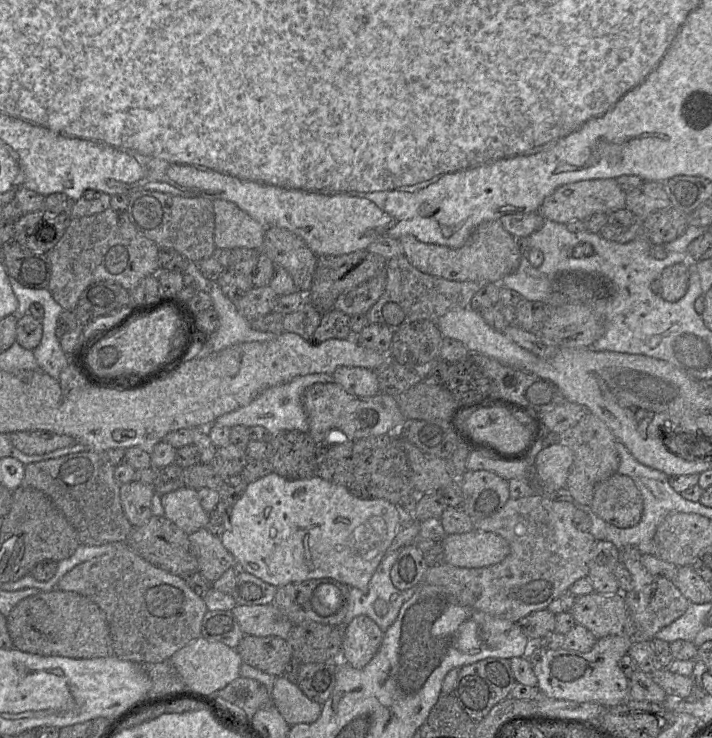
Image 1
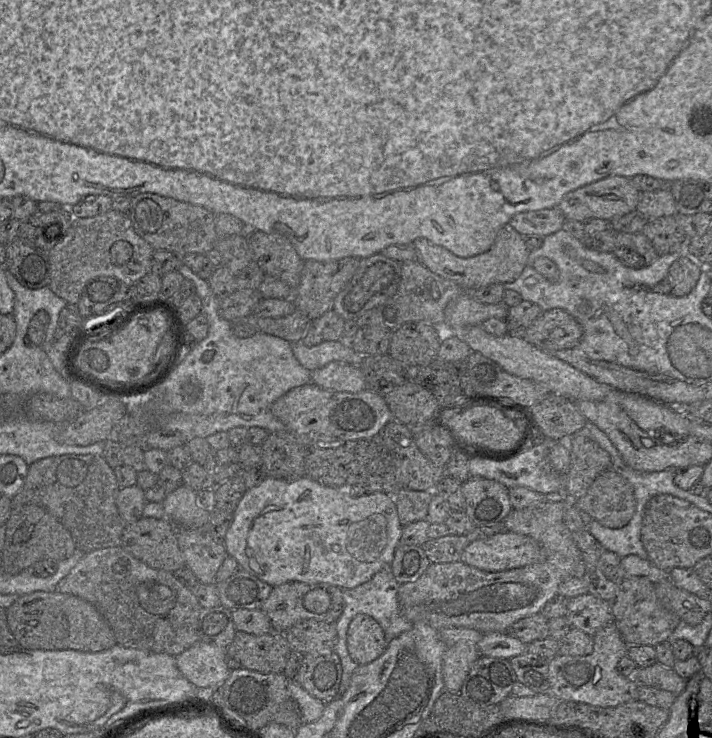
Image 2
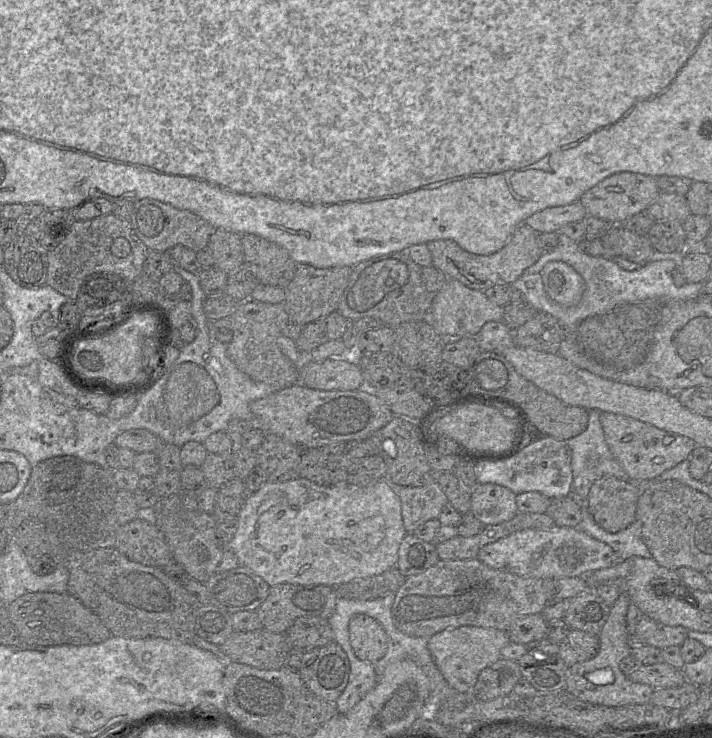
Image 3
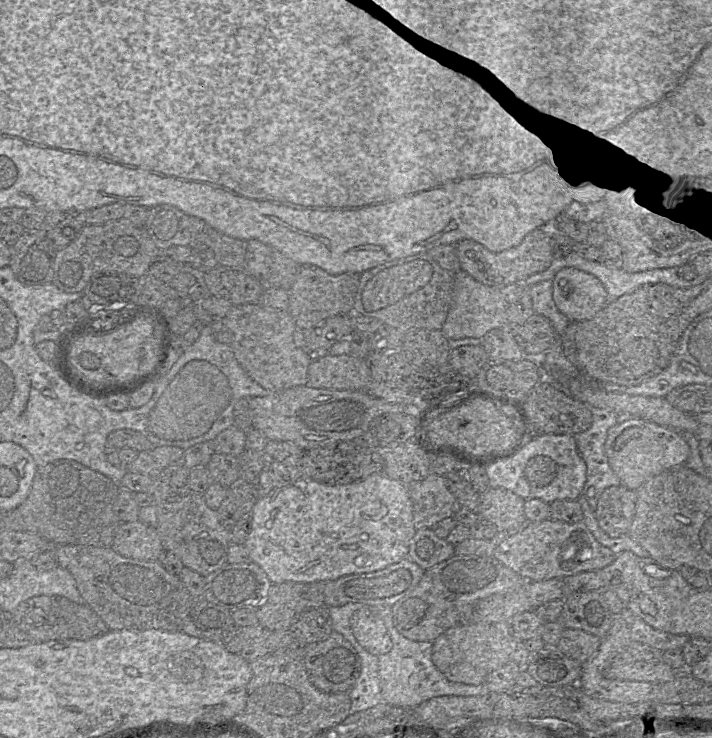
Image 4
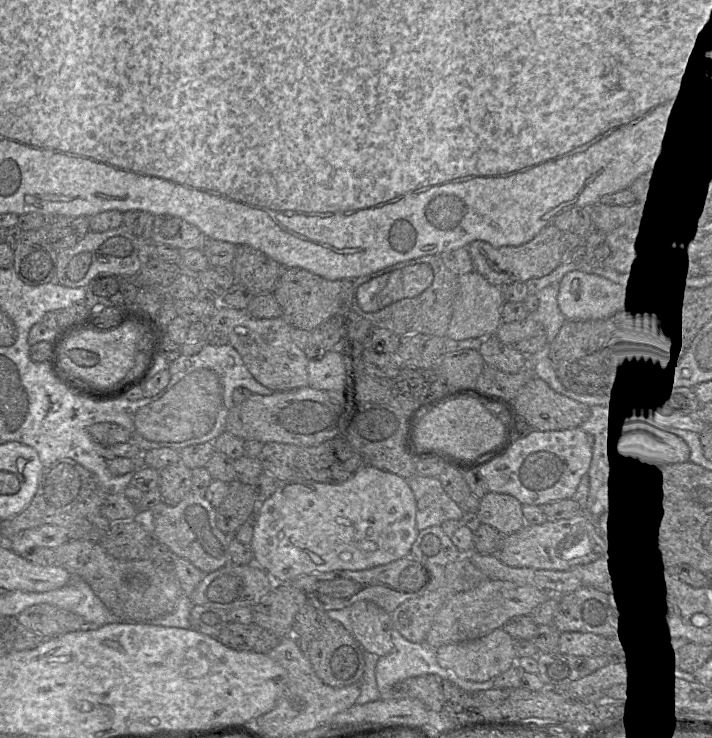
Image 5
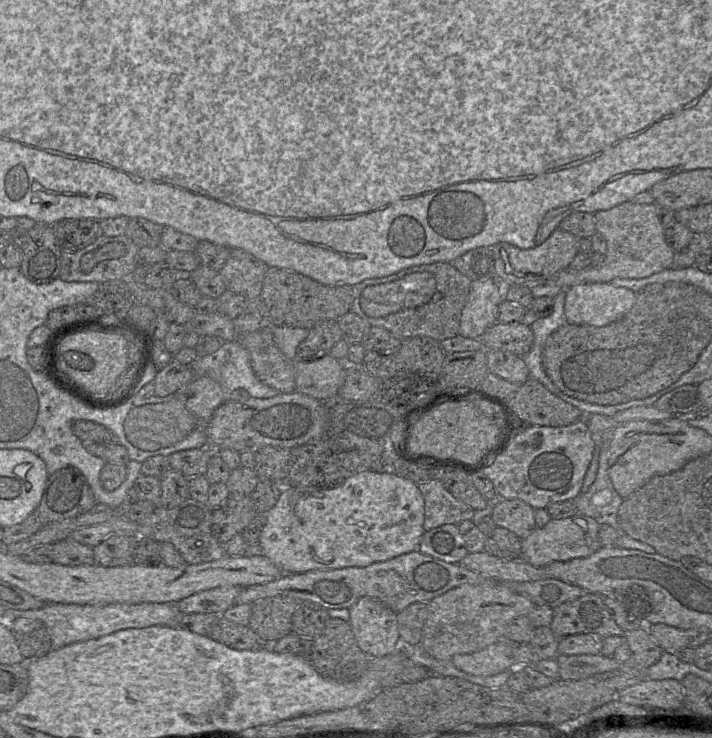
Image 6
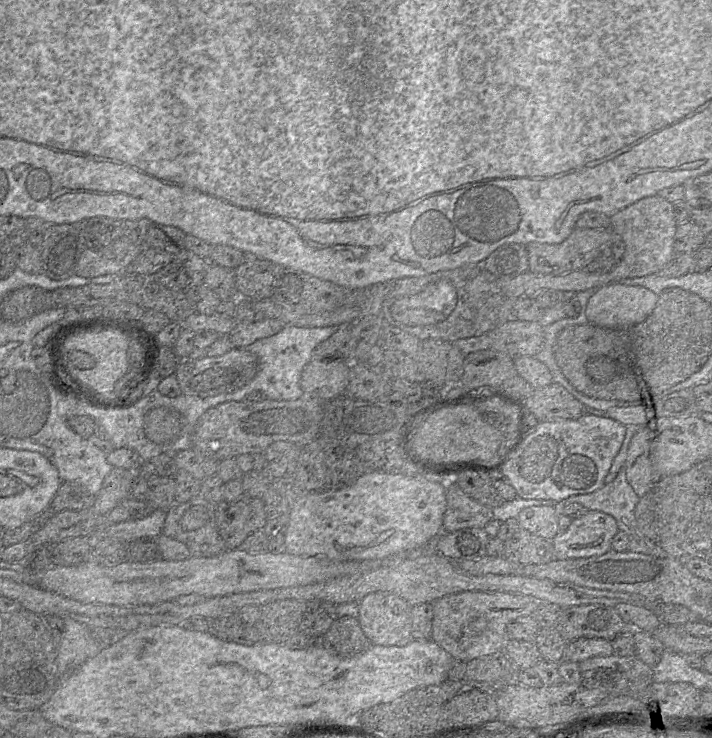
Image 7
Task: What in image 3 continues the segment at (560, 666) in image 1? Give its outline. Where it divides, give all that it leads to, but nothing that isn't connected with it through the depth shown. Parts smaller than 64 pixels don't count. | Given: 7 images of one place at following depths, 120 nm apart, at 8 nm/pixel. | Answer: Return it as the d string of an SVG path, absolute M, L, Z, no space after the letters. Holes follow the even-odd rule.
M622 592L609 608L608 617L598 634L597 654L589 660L568 666L566 692L582 701L607 707L650 703L654 689L649 685L633 682L619 669L620 661L630 653L626 624L626 614L630 603L627 594Z

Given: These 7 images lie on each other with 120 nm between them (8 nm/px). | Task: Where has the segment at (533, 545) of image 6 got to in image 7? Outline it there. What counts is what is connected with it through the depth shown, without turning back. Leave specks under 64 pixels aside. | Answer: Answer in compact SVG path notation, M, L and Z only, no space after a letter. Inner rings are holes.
M587 511L552 539L554 558L566 560L600 556L611 550L611 541L618 531L612 516Z

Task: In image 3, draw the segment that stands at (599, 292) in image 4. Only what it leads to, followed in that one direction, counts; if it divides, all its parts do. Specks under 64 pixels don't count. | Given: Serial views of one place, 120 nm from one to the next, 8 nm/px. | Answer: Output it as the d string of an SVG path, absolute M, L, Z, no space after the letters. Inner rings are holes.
M549 261L540 271L548 296L562 306L574 306L582 298L585 285L581 275L563 261Z

